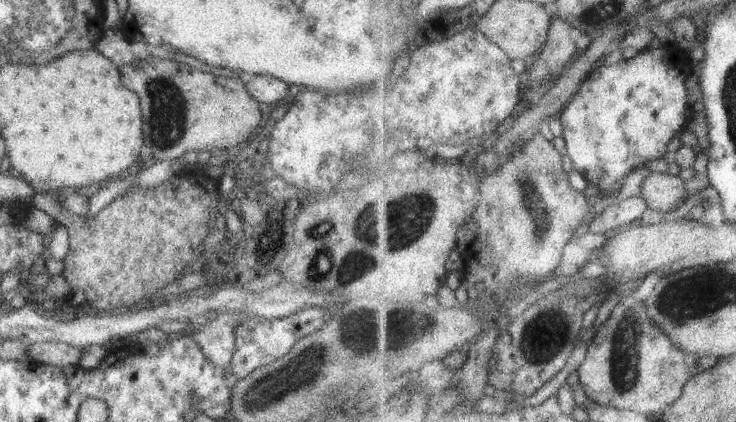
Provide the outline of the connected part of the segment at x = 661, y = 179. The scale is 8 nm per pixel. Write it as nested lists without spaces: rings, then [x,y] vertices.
[[[651,172],[651,174],[643,181],[640,195],[646,198],[650,208],[660,210],[673,217],[678,208],[682,207],[688,200],[688,188],[685,181],[680,176],[671,173]]]

